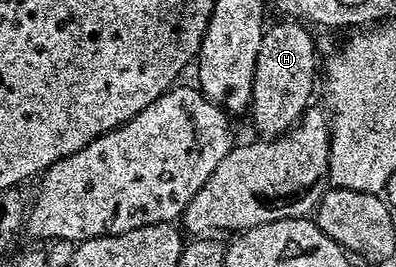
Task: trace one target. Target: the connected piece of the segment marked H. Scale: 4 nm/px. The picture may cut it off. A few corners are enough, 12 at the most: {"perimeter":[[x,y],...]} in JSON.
{"perimeter":[[298,20],[265,31],[251,92],[259,135],[310,109],[320,58]]}

